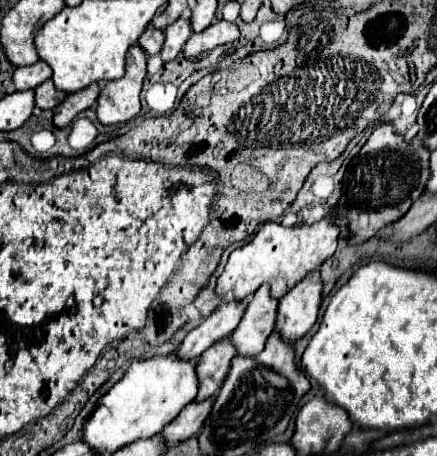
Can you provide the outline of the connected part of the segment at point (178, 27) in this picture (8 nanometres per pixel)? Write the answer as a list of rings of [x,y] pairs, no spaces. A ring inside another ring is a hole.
[[[180,17],[180,21],[168,25],[164,33],[166,33],[166,43],[160,55],[162,61],[172,61],[184,49],[184,41],[188,41],[188,37],[192,35],[192,25],[188,25],[188,17]]]

